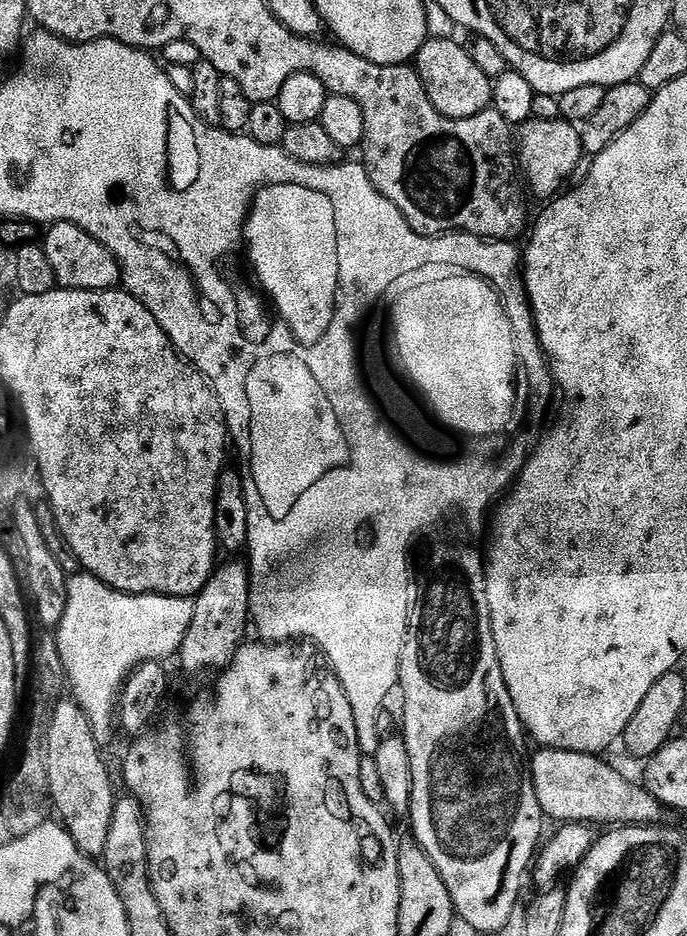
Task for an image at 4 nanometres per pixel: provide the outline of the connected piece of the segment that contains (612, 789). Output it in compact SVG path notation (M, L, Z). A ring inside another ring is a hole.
M561 748L539 749L540 753L530 760L530 775L532 785L538 794L538 802L542 806L545 817L556 822L593 822L592 820L605 820L608 826L640 826L652 816L654 801L647 788L639 783L631 784L626 777L620 776L616 768L611 768L606 761L600 760L599 755L591 752L571 752Z

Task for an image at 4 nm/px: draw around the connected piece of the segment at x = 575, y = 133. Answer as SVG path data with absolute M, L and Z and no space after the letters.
M531 119L528 121L527 124L519 125L518 128L518 164L519 167L522 169L522 176L523 179L526 181L528 179L528 184L530 187L532 187L532 192L536 196L548 196L547 198L552 198L557 195L565 187L566 181L571 177L572 171L576 166L578 166L578 162L582 159L582 157L585 155L584 147L582 146L582 142L580 141L580 128L577 127L575 123L572 122L565 122L563 119L559 120L538 120L538 119Z

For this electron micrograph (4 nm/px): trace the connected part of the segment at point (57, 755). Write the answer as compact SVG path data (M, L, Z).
M61 699L47 728L47 795L52 796L52 804L61 816L57 817L70 829L76 843L89 854L103 853L118 799L117 793L112 793L112 780L100 757L100 748L101 741L92 732L87 714L75 699Z

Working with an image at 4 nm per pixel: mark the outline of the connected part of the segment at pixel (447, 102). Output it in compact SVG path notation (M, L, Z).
M452 38L425 40L424 45L416 51L414 67L433 106L444 116L457 120L470 118L491 105L493 81L478 70L471 51L454 41Z

